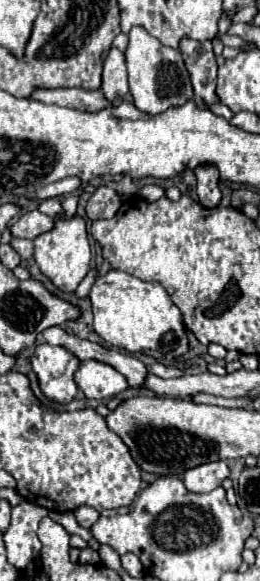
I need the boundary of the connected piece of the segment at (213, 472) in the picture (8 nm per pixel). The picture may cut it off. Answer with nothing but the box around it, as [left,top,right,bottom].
[183,461,229,493]

